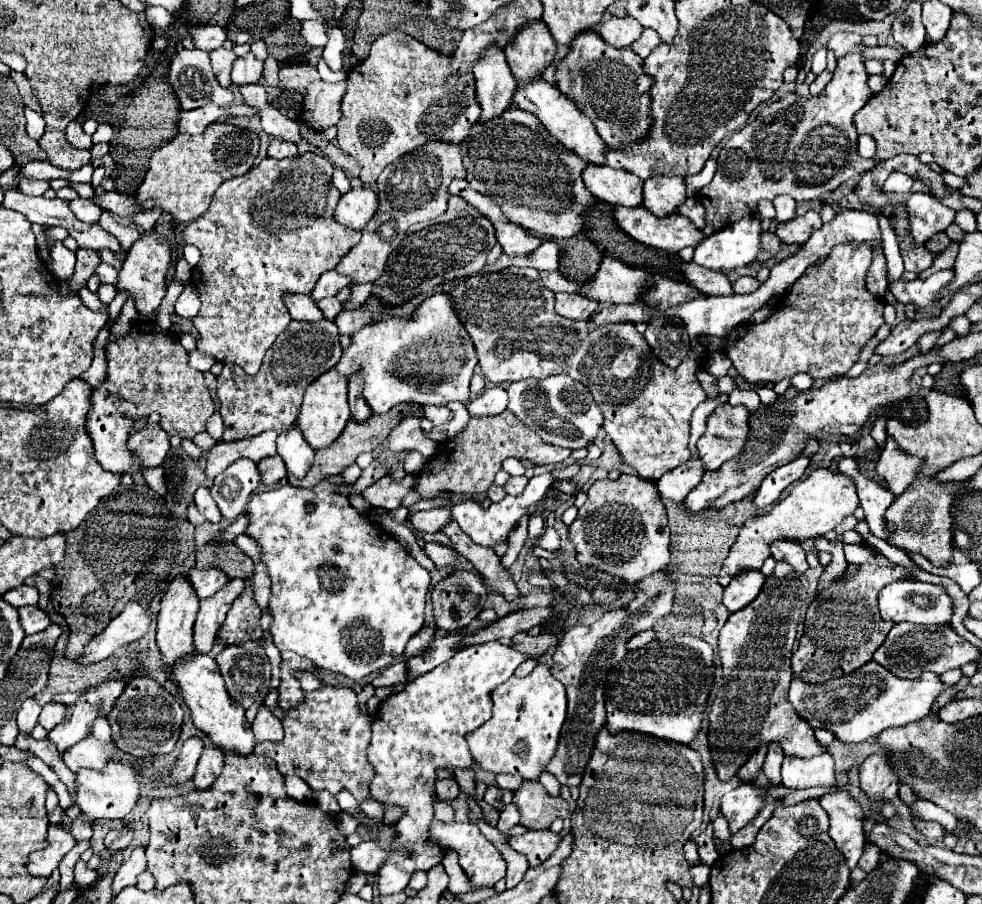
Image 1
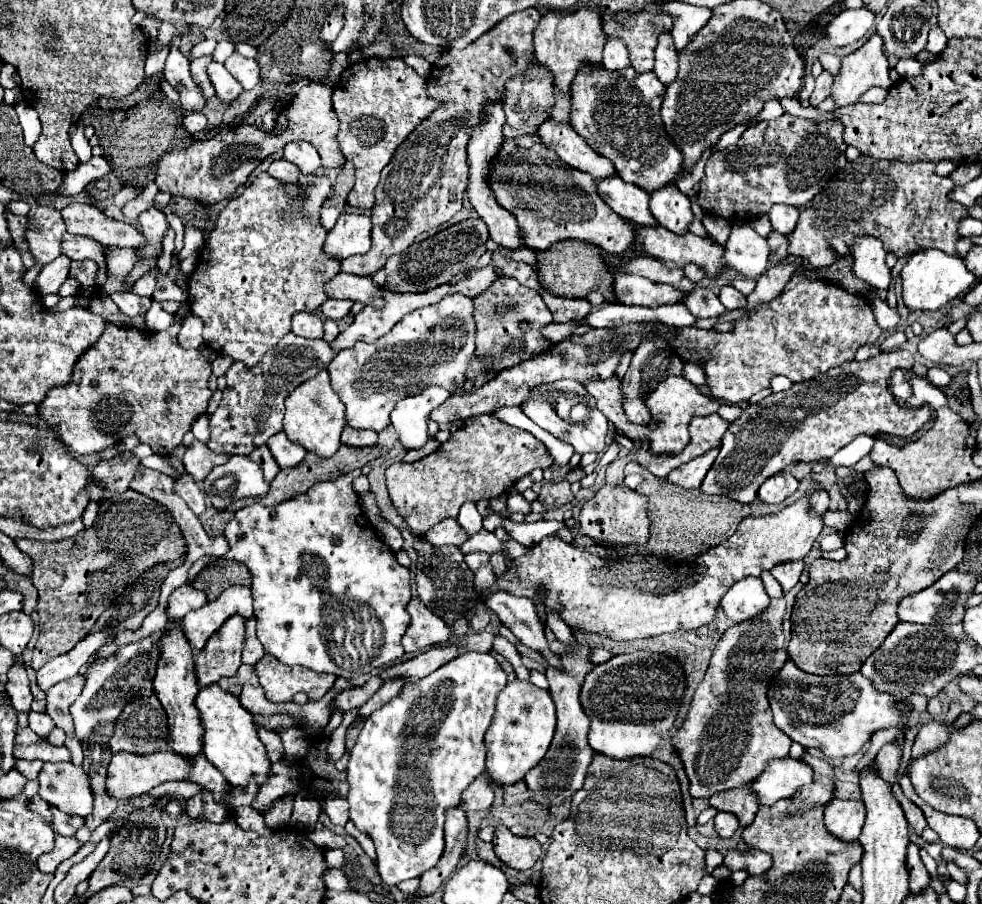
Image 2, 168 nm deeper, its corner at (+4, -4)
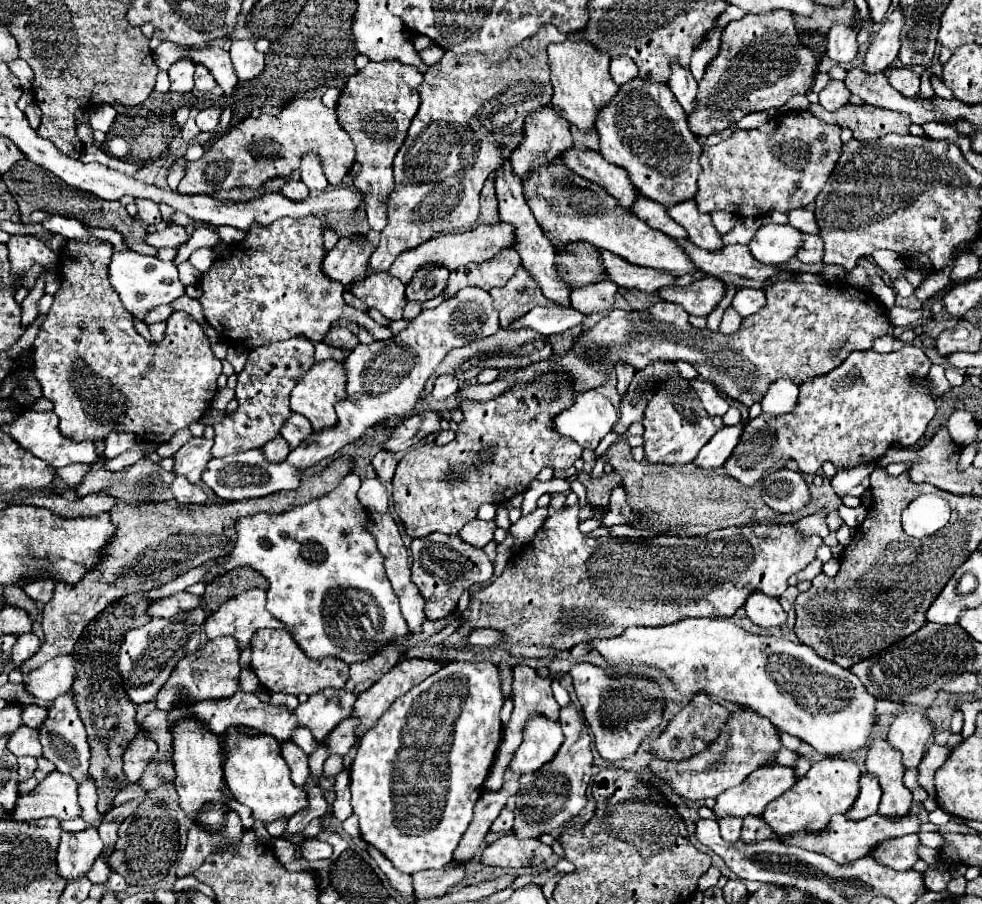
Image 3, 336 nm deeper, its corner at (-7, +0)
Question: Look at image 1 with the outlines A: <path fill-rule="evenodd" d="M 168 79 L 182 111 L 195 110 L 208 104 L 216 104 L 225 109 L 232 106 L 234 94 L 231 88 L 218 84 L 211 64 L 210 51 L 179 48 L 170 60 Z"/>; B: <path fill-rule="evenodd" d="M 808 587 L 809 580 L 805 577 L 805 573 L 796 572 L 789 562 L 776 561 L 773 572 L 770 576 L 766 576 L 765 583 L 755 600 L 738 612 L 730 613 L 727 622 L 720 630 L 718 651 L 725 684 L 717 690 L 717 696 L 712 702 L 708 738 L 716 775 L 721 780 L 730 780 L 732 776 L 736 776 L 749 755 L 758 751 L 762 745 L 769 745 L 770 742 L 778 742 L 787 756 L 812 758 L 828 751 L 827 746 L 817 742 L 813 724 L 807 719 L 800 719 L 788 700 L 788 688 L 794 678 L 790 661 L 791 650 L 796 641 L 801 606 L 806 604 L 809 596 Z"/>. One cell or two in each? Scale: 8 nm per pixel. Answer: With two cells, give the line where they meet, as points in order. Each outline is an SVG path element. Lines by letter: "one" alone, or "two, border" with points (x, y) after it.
A: one
B: one

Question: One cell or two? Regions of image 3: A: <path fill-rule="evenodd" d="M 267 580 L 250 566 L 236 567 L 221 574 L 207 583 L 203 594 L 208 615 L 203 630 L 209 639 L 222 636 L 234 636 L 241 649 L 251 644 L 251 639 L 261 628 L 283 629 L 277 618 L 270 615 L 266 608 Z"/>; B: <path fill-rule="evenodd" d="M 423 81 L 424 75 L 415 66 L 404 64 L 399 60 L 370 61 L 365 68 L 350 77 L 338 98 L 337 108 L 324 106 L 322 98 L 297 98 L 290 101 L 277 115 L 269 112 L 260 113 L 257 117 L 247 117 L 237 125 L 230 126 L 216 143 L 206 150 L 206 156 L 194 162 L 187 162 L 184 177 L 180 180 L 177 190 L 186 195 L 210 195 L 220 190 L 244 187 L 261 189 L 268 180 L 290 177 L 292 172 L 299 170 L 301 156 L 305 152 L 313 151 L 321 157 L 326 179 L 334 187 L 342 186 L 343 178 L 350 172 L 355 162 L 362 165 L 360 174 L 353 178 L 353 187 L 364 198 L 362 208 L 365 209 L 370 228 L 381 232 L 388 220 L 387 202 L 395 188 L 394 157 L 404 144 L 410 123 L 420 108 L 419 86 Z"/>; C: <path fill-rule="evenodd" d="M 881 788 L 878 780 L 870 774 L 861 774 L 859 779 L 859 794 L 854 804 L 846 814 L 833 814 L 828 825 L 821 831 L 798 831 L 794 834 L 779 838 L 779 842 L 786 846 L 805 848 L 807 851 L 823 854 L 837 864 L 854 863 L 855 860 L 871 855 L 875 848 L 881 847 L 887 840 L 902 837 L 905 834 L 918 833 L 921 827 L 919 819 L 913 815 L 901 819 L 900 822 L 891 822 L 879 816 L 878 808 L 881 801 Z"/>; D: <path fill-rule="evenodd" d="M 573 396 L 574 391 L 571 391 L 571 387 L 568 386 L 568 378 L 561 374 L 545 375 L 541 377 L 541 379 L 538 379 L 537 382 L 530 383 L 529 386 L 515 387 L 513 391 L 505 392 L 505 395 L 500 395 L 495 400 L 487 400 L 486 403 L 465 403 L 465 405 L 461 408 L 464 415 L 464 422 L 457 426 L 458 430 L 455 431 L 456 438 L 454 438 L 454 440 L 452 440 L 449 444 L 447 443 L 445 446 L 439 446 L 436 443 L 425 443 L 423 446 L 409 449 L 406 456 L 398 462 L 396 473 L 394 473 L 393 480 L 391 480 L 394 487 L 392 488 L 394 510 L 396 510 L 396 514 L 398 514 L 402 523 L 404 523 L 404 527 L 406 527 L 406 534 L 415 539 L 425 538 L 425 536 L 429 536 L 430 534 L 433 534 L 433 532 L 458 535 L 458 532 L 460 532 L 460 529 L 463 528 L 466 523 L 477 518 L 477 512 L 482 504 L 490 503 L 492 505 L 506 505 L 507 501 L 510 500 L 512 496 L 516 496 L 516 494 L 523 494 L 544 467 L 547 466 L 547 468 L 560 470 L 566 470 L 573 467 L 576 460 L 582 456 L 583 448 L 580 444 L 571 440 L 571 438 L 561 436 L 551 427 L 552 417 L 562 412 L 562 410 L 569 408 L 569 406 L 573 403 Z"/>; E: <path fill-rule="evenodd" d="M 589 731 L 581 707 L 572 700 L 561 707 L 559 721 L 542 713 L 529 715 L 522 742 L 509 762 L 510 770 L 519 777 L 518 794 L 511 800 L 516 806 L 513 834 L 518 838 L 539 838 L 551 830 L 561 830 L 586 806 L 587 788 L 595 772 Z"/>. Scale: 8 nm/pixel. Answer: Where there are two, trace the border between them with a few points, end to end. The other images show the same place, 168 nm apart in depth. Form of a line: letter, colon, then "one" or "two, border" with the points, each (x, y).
A: two, border (266, 591), (256, 586), (249, 587), (226, 599), (216, 611), (208, 613)
B: two, border (337, 108), (335, 112), (339, 124), (349, 135), (353, 144), (355, 161)
C: two, border (877, 813), (873, 813), (861, 820), (853, 820), (842, 815)
D: one
E: two, border (559, 721), (563, 739), (554, 755), (535, 771), (523, 773), (519, 777)

